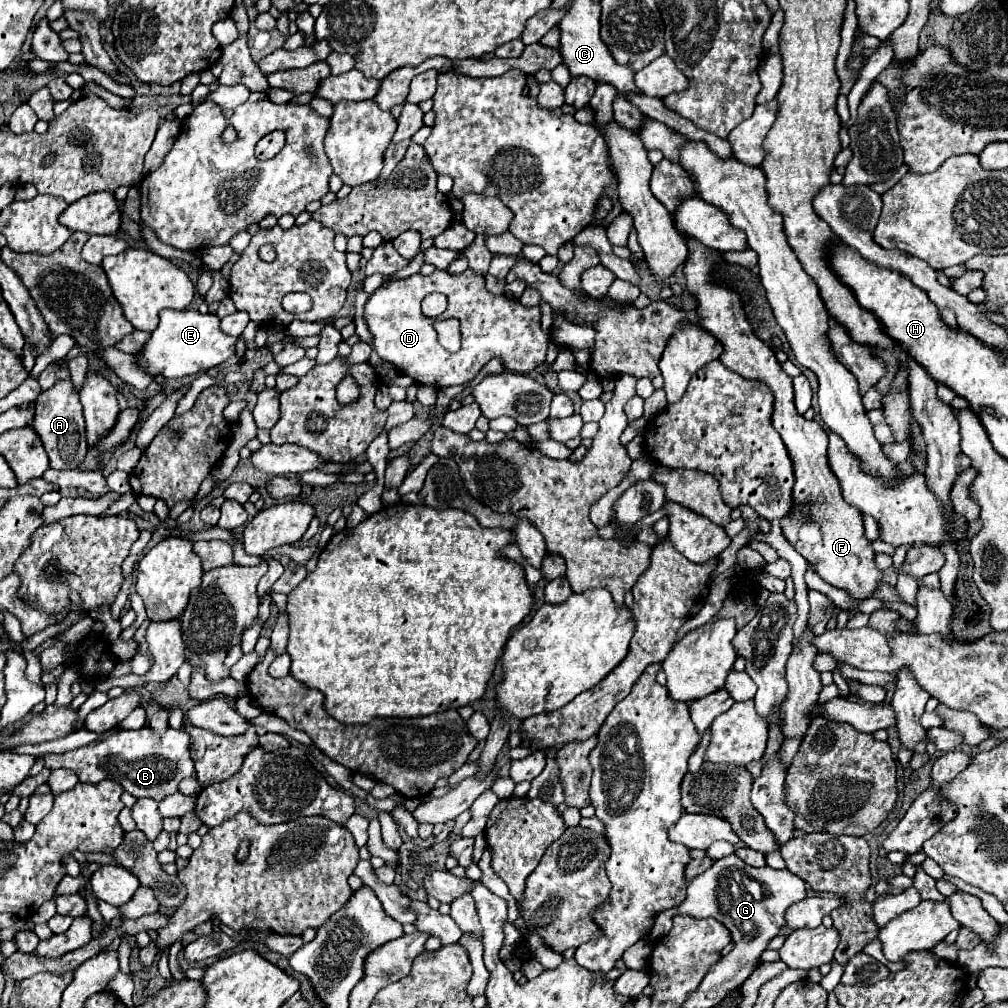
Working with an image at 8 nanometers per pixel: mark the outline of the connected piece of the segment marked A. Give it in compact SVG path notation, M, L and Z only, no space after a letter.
M61 381L53 385L49 391L41 393L35 401L35 433L41 437L41 443L47 451L51 469L65 471L65 469L79 469L87 455L87 441L83 437L85 433L85 421L83 411L79 403L79 395L73 393L71 381Z

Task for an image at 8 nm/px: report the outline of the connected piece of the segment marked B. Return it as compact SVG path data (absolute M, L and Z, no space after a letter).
M141 727L137 731L117 731L103 735L99 741L85 747L59 755L43 753L37 759L43 759L47 769L71 769L77 773L81 783L99 783L103 779L111 779L121 783L123 789L133 797L151 797L155 801L175 793L181 779L195 775L189 753L189 735L183 729L175 731L171 727L163 735L155 735L149 727Z

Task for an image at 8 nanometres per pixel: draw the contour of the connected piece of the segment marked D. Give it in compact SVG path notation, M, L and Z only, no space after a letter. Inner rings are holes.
M471 269L457 275L451 275L449 271L433 271L427 277L415 273L407 279L385 283L369 297L365 319L377 355L397 365L397 371L409 375L415 383L435 389L471 383L493 357L497 357L507 371L529 373L545 363L549 345L547 333L541 331L539 305L525 307L505 295L489 293L485 289L485 279ZM433 291L447 295L447 311L437 319L455 317L461 321L461 349L457 353L449 353L439 345L433 329L435 319L427 319L421 313L423 297Z

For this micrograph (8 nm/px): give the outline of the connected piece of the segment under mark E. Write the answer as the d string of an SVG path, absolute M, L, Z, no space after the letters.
M163 309L159 313L157 329L143 345L143 351L139 351L135 357L137 357L137 365L151 377L165 375L167 379L177 379L185 375L205 373L207 369L225 363L235 353L233 343L235 343L233 337L225 335L219 329L219 317L213 313L203 315L193 309L185 309L185 311Z

